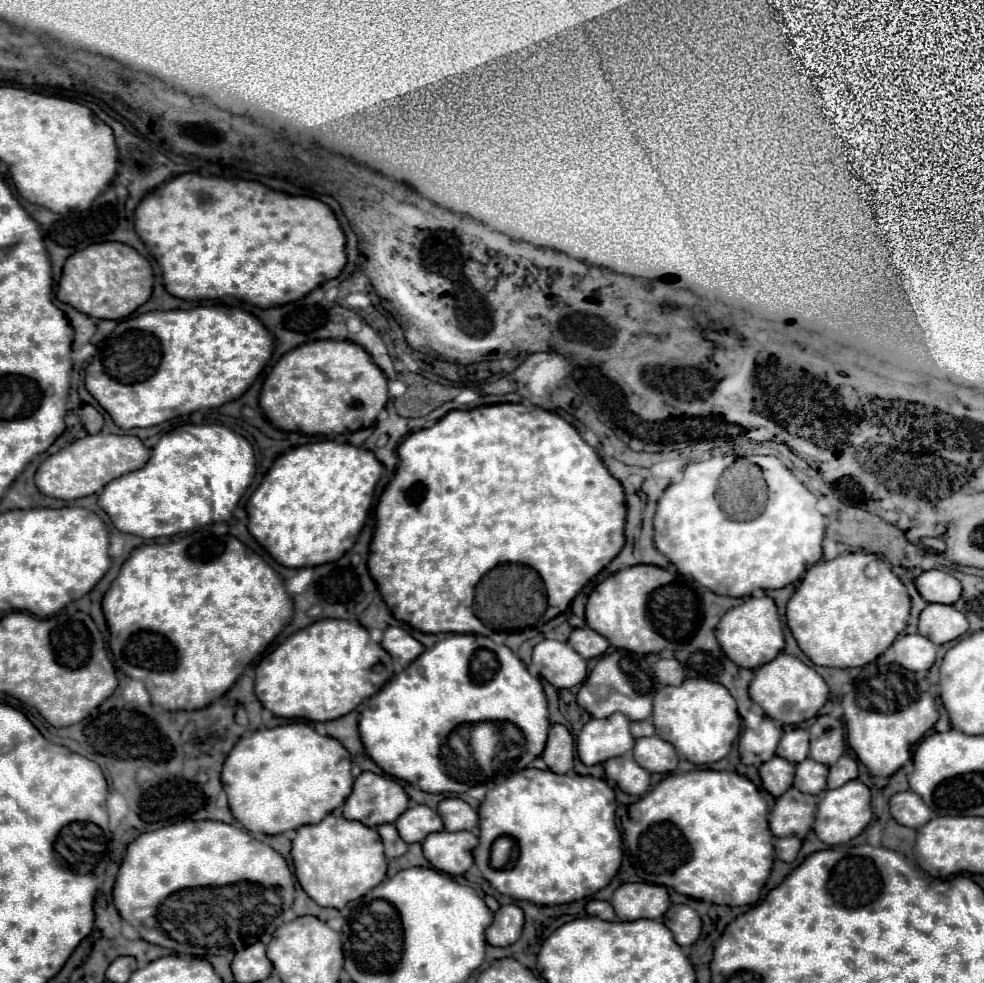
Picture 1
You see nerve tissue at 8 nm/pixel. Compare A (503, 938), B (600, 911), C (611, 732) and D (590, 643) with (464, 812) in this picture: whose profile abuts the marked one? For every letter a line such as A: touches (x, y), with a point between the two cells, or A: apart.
A: apart
B: apart
C: apart
D: apart

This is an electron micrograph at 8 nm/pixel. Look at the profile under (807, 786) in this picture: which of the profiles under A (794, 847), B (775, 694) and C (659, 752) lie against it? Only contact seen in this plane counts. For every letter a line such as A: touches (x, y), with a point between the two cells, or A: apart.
A: apart
B: apart
C: apart

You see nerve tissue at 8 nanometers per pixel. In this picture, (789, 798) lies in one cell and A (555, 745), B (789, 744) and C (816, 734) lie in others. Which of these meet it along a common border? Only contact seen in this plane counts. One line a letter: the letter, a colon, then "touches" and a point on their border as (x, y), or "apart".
A: apart
B: apart
C: apart

